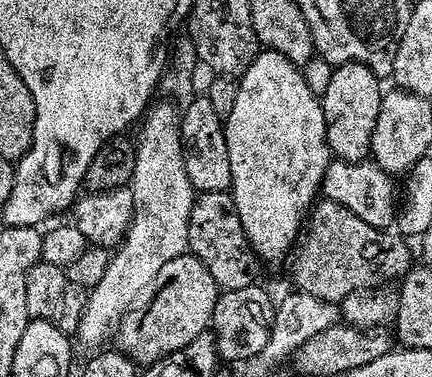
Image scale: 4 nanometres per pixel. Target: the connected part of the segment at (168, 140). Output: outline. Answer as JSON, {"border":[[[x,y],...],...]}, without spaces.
{"border":[[[173,101],[157,102],[147,109],[140,122],[142,131],[136,137],[136,168],[128,187],[134,201],[130,226],[120,245],[111,253],[100,284],[87,293],[86,307],[80,316],[77,337],[93,348],[101,347],[109,334],[110,337],[117,335],[118,322],[145,295],[152,280],[156,280],[156,272],[160,272],[168,260],[188,250],[188,220],[196,191],[184,168],[182,116]]]}

